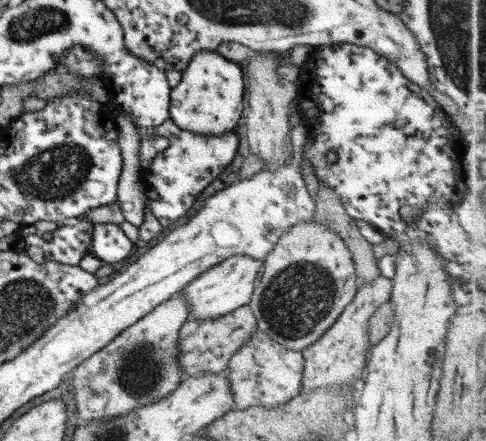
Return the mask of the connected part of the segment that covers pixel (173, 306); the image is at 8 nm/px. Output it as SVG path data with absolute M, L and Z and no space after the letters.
M172 295L78 364L67 377L72 379L72 389L76 391L78 419L82 422L111 419L174 391L183 379L176 363L177 339L188 312L182 295Z

